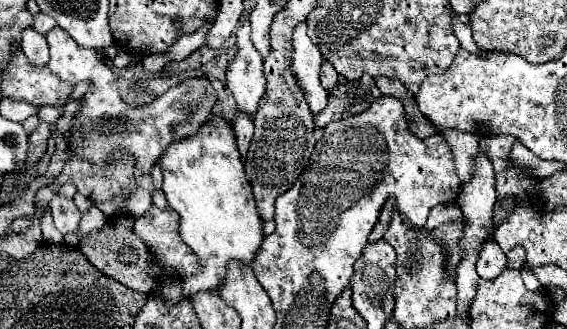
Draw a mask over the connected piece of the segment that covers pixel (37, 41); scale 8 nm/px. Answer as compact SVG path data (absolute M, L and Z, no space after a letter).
M26 29L22 33L20 45L32 65L46 65L48 63L48 43L46 43L44 35L34 33L34 29Z

